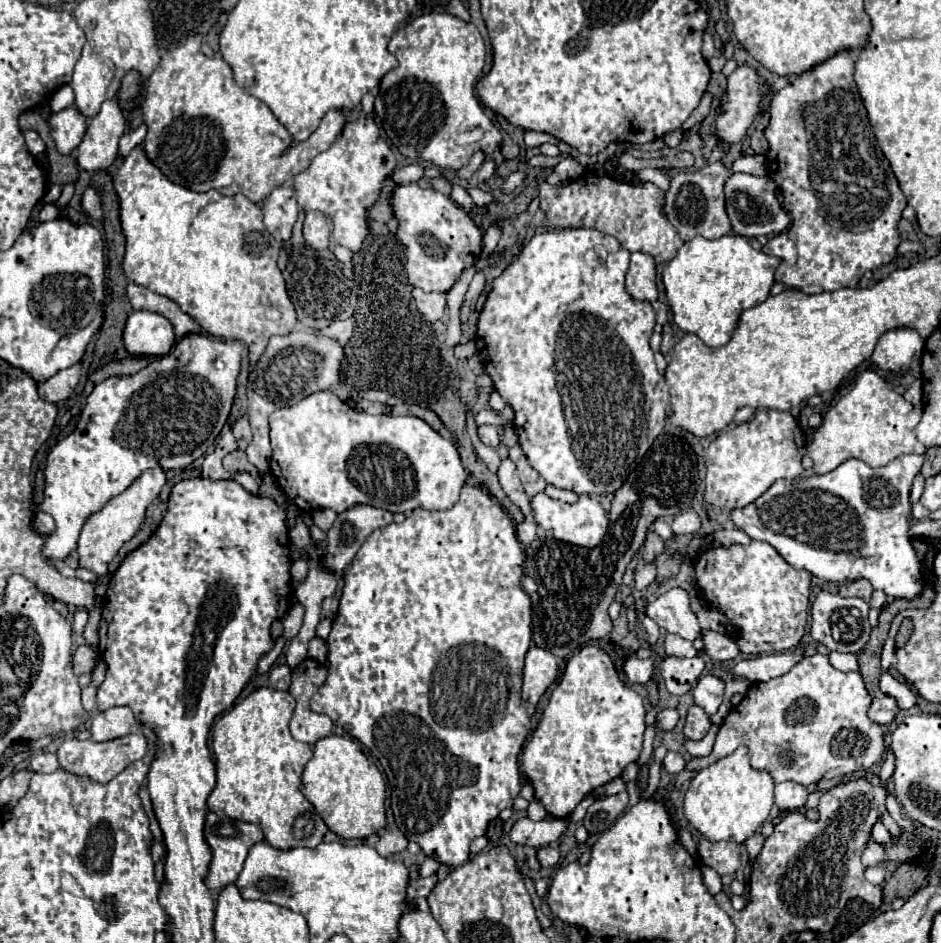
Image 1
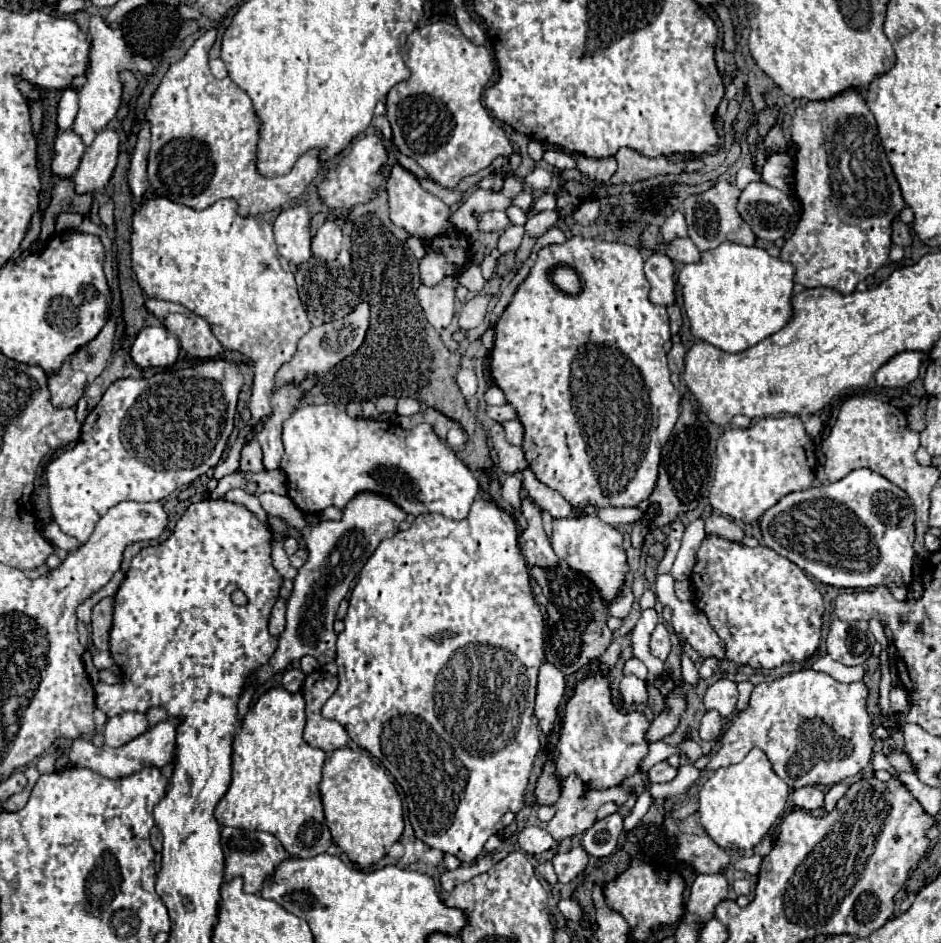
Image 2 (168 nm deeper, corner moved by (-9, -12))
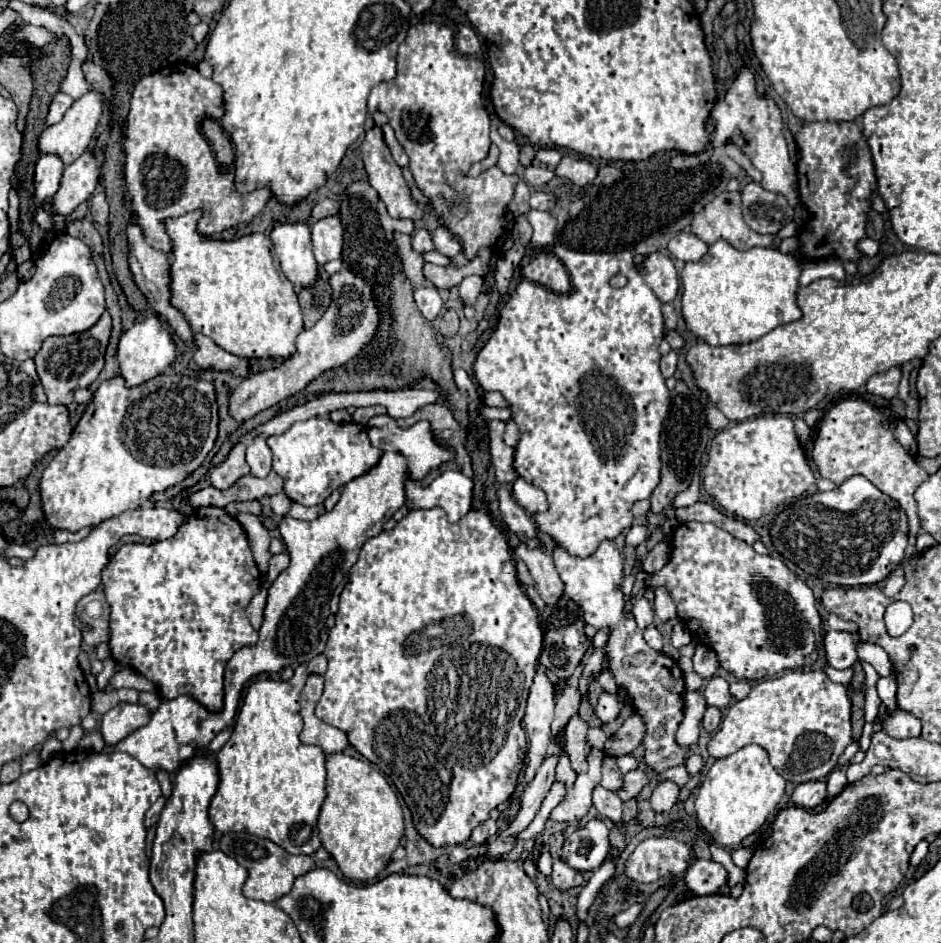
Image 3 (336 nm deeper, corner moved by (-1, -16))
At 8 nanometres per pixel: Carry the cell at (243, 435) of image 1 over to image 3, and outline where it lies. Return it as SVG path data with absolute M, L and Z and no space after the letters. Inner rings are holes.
M238 442L230 454L226 456L226 460L216 466L209 474L209 481L214 488L218 490L228 490L230 486L234 486L242 476L248 476L250 474L250 468L244 460L244 452L246 452L246 446L244 442Z

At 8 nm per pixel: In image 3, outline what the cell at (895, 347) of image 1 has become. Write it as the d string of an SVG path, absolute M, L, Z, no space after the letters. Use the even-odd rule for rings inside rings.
M892 368L884 374L874 374L866 382L866 390L870 394L876 394L876 396L882 396L882 398L894 398L898 394L900 376L902 376L900 368Z

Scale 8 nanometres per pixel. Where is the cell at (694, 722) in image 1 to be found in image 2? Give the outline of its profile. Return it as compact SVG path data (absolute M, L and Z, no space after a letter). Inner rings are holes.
M708 710L704 716L702 716L702 720L700 720L700 738L702 740L708 740L708 742L712 742L712 740L716 740L720 734L722 734L722 728L724 728L724 722L722 722L722 718L718 716L718 712L714 712L714 710Z

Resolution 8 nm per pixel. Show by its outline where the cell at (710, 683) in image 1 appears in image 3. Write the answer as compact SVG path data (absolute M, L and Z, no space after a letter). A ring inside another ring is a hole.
M714 676L714 678L710 678L706 682L704 696L706 696L708 706L716 706L720 710L724 710L732 702L732 694L728 690L728 682L724 678L720 678L720 676Z

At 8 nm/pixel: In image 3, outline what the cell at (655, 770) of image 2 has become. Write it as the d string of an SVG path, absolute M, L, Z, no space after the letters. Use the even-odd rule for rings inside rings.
M632 770L632 772L624 774L624 776L622 776L622 780L624 780L624 786L616 792L622 800L636 798L636 796L638 796L638 792L640 792L648 782L650 782L648 774L646 774L646 772L642 772L642 770Z

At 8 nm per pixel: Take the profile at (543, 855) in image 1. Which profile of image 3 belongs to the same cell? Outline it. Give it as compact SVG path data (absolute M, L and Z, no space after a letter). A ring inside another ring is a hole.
M554 858L554 870L552 870L550 878L558 890L570 890L570 888L576 888L582 884L582 874L578 870L570 868L560 858Z

